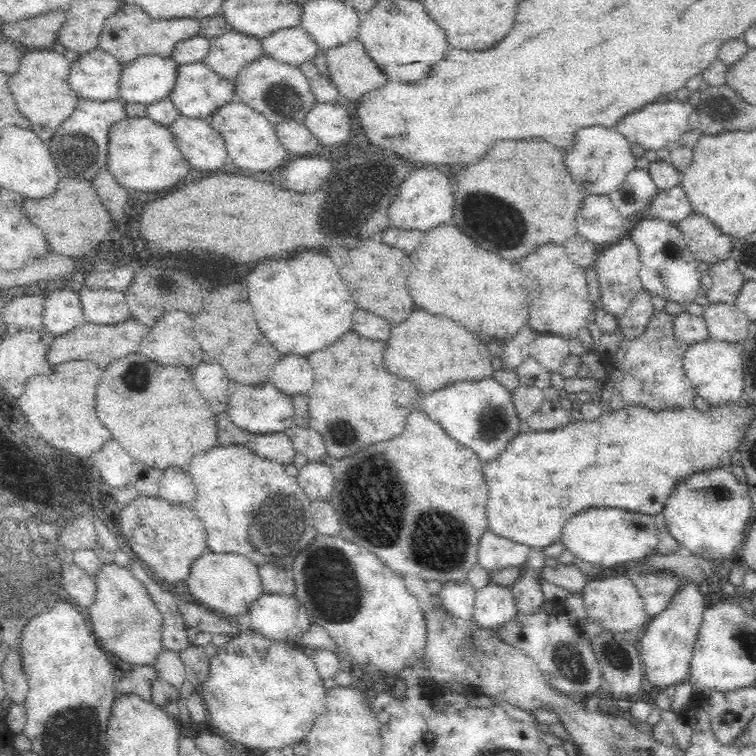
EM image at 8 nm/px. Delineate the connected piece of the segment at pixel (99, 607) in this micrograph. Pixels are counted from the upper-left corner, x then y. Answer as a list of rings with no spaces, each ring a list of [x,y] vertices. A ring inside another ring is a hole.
[[[115,562],[101,563],[89,573],[89,578],[92,579],[92,600],[89,601],[83,612],[88,616],[98,646],[105,652],[112,652],[118,660],[123,660],[134,666],[154,663],[158,654],[163,651],[161,637],[163,634],[163,613],[151,595],[150,589],[133,575],[130,568],[118,566]]]

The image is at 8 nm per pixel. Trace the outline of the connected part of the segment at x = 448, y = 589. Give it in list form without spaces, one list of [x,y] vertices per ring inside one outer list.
[[[444,581],[439,595],[440,607],[454,618],[474,621],[476,589],[466,581]]]

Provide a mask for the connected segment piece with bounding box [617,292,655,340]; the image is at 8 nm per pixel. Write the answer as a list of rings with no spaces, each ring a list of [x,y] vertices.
[[[646,292],[636,296],[636,299],[632,302],[630,308],[628,308],[624,318],[617,322],[618,331],[625,340],[636,340],[636,338],[640,338],[640,336],[642,336],[642,334],[646,331],[646,325],[655,312],[650,297],[651,296],[649,296]]]

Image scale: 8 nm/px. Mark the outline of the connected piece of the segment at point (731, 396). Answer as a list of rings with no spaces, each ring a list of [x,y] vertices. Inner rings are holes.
[[[707,339],[692,344],[684,352],[683,369],[690,382],[692,382],[695,392],[702,396],[710,405],[725,404],[726,400],[736,400],[738,396],[743,396],[744,394],[743,354],[736,347],[736,343]]]

